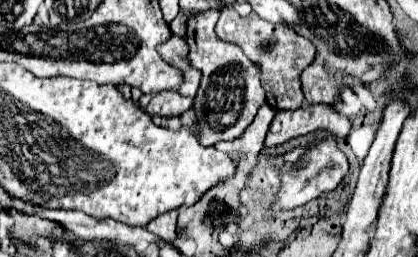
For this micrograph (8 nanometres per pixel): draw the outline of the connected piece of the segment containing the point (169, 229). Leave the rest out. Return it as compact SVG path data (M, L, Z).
M175 211L163 213L163 215L155 217L155 219L147 225L147 229L149 229L151 233L159 235L159 237L165 239L165 241L175 241L175 237L177 237L177 233L175 233L175 227L177 227L175 221L177 221L177 213L175 213Z

